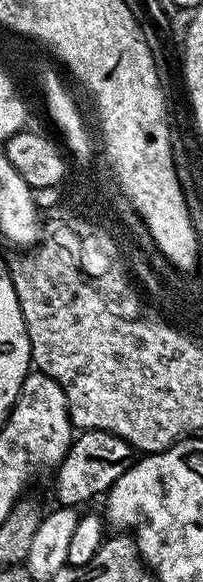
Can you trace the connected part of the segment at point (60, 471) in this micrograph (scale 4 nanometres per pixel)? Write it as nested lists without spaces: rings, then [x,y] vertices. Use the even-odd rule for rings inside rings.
[[[84,430],[73,439],[64,460],[55,469],[57,505],[76,508],[95,496],[103,497],[126,470],[136,463],[138,453],[130,442],[110,434],[106,430]]]

